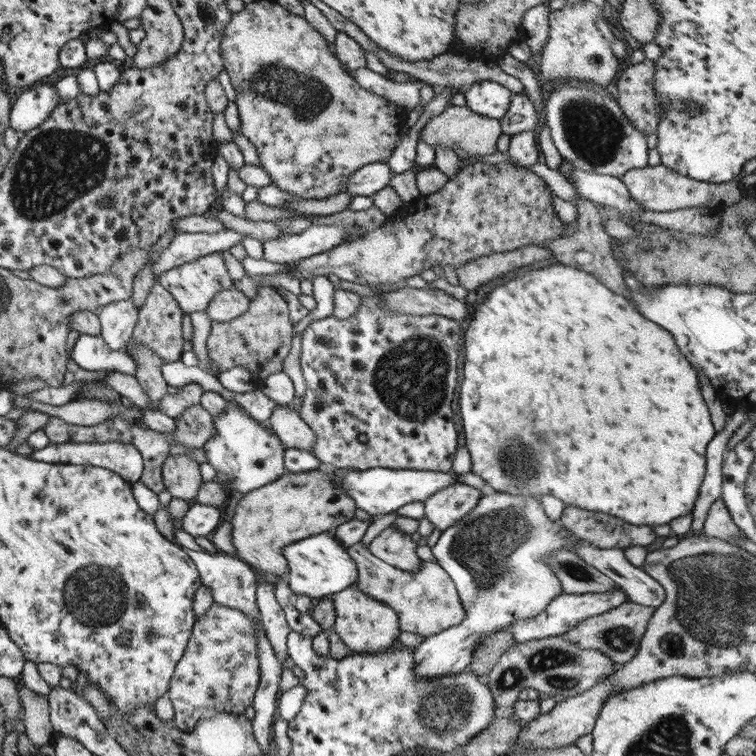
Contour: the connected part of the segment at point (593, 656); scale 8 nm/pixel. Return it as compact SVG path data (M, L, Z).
M558 637L541 638L515 643L488 672L488 688L493 694L498 713L506 715L519 699L521 690L533 688L542 697L564 696L570 698L586 692L612 675L618 664L605 654L591 648L580 648L573 642Z

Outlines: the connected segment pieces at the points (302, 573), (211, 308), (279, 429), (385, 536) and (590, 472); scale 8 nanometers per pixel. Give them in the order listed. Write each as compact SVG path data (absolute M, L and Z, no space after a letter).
M332 530L287 544L282 549L282 557L288 563L286 581L290 590L293 594L306 594L313 603L335 595L358 580L357 564L347 553L347 548L335 539Z
M233 287L218 293L205 310L212 322L226 323L247 312L250 302L250 298Z
M293 404L275 408L269 418L274 433L287 448L300 448L311 451L316 446L316 435L302 420Z
M398 527L384 529L369 544L370 552L380 560L399 568L404 572L420 570L421 558L417 555L417 544L411 535Z
M562 263L550 264L544 268L534 268L533 270L528 270L520 276L512 278L508 282L500 284L488 294L488 298L476 306L476 311L473 312L472 320L468 324L468 330L464 332L464 380L460 384L460 414L462 414L464 427L464 433L466 436L466 447L470 451L471 456L471 472L481 476L486 483L488 483L494 490L500 492L509 492L513 495L522 495L522 496L533 496L538 500L541 496L552 495L556 498L559 498L564 502L566 506L572 505L578 508L586 509L589 511L598 511L598 512L608 512L612 516L618 516L630 524L640 526L646 525L654 527L657 524L669 524L678 516L684 516L684 514L691 514L692 509L694 508L694 502L699 495L700 487L702 486L705 472L706 472L706 461L704 452L708 448L708 444L712 441L712 438L716 436L717 430L714 428L714 425L711 421L710 411L706 401L700 396L701 385L699 382L699 374L697 374L694 367L690 368L690 364L686 360L682 360L672 336L668 330L660 328L658 324L652 324L650 320L646 320L640 312L636 312L632 306L630 306L629 300L626 300L624 296L616 294L616 292L610 292L608 287L605 284L602 284L593 274L589 272L584 272L579 268L568 266Z

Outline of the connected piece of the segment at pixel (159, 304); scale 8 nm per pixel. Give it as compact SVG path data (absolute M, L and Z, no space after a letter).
M158 282L150 289L144 305L138 310L138 321L132 332L132 342L136 345L149 346L163 363L180 361L185 342L182 334L182 317L184 313L178 302L174 300L168 289Z

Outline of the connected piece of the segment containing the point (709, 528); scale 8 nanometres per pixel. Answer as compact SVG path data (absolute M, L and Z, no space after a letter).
M721 498L713 502L709 508L703 526L703 533L732 542L732 544L735 544L738 539L746 537L740 528L735 525L727 506Z

